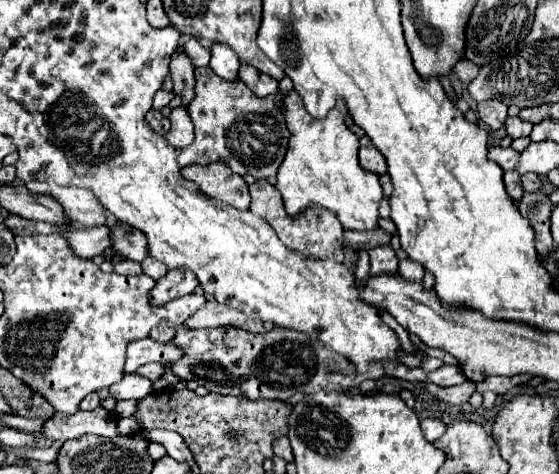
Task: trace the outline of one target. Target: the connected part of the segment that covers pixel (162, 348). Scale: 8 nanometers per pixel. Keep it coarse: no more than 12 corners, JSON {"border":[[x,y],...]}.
{"border":[[151,338],[129,342],[125,374],[157,362],[173,364],[183,356],[173,342]]}

